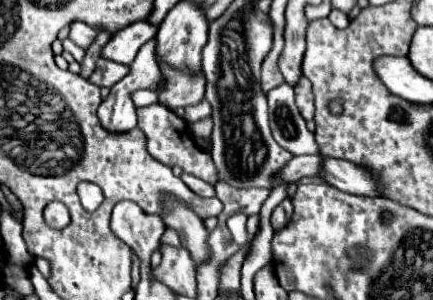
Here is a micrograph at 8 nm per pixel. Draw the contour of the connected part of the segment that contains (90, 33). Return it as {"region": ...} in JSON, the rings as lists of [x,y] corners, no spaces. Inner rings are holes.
{"region":[[[72,22],[72,24],[70,24],[70,34],[68,34],[68,38],[70,38],[76,46],[80,46],[80,48],[86,50],[86,48],[96,40],[96,30],[94,30],[92,26],[84,24],[84,22]]]}

